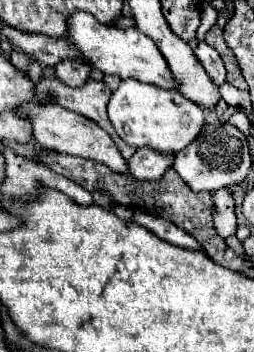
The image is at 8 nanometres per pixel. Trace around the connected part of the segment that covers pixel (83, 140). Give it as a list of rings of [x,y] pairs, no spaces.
[[[25,104],[23,112],[29,114],[29,118],[33,120],[33,136],[43,148],[53,150],[53,152],[63,152],[63,154],[69,154],[69,156],[81,156],[81,158],[87,158],[87,160],[101,162],[101,164],[109,166],[113,172],[119,172],[119,174],[127,172],[127,160],[121,156],[121,152],[115,146],[115,142],[111,140],[111,136],[101,126],[97,126],[93,120],[89,120],[89,118],[77,114],[77,112],[65,110],[61,106]]]

